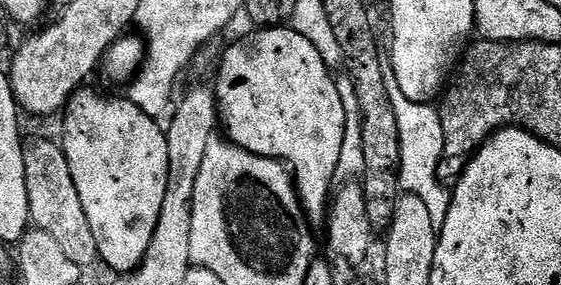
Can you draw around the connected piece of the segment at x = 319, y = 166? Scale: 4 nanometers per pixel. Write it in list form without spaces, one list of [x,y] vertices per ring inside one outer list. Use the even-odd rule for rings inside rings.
[[[271,26],[258,28],[253,32],[255,34],[250,34],[239,42],[231,41],[220,64],[216,79],[216,101],[221,125],[226,125],[225,137],[256,156],[277,158],[286,163],[290,173],[294,175],[294,186],[298,190],[306,216],[311,223],[325,223],[332,191],[336,186],[345,134],[344,104],[337,91],[335,75],[330,74],[322,59],[323,51],[315,46],[313,38],[304,37],[298,30]]]

